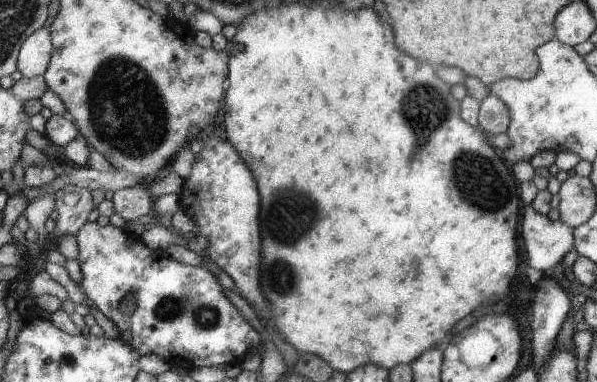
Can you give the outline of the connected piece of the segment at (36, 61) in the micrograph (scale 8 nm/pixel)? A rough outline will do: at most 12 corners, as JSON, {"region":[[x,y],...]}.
{"region":[[35,31],[19,53],[24,78],[42,76],[53,54],[53,35]]}

